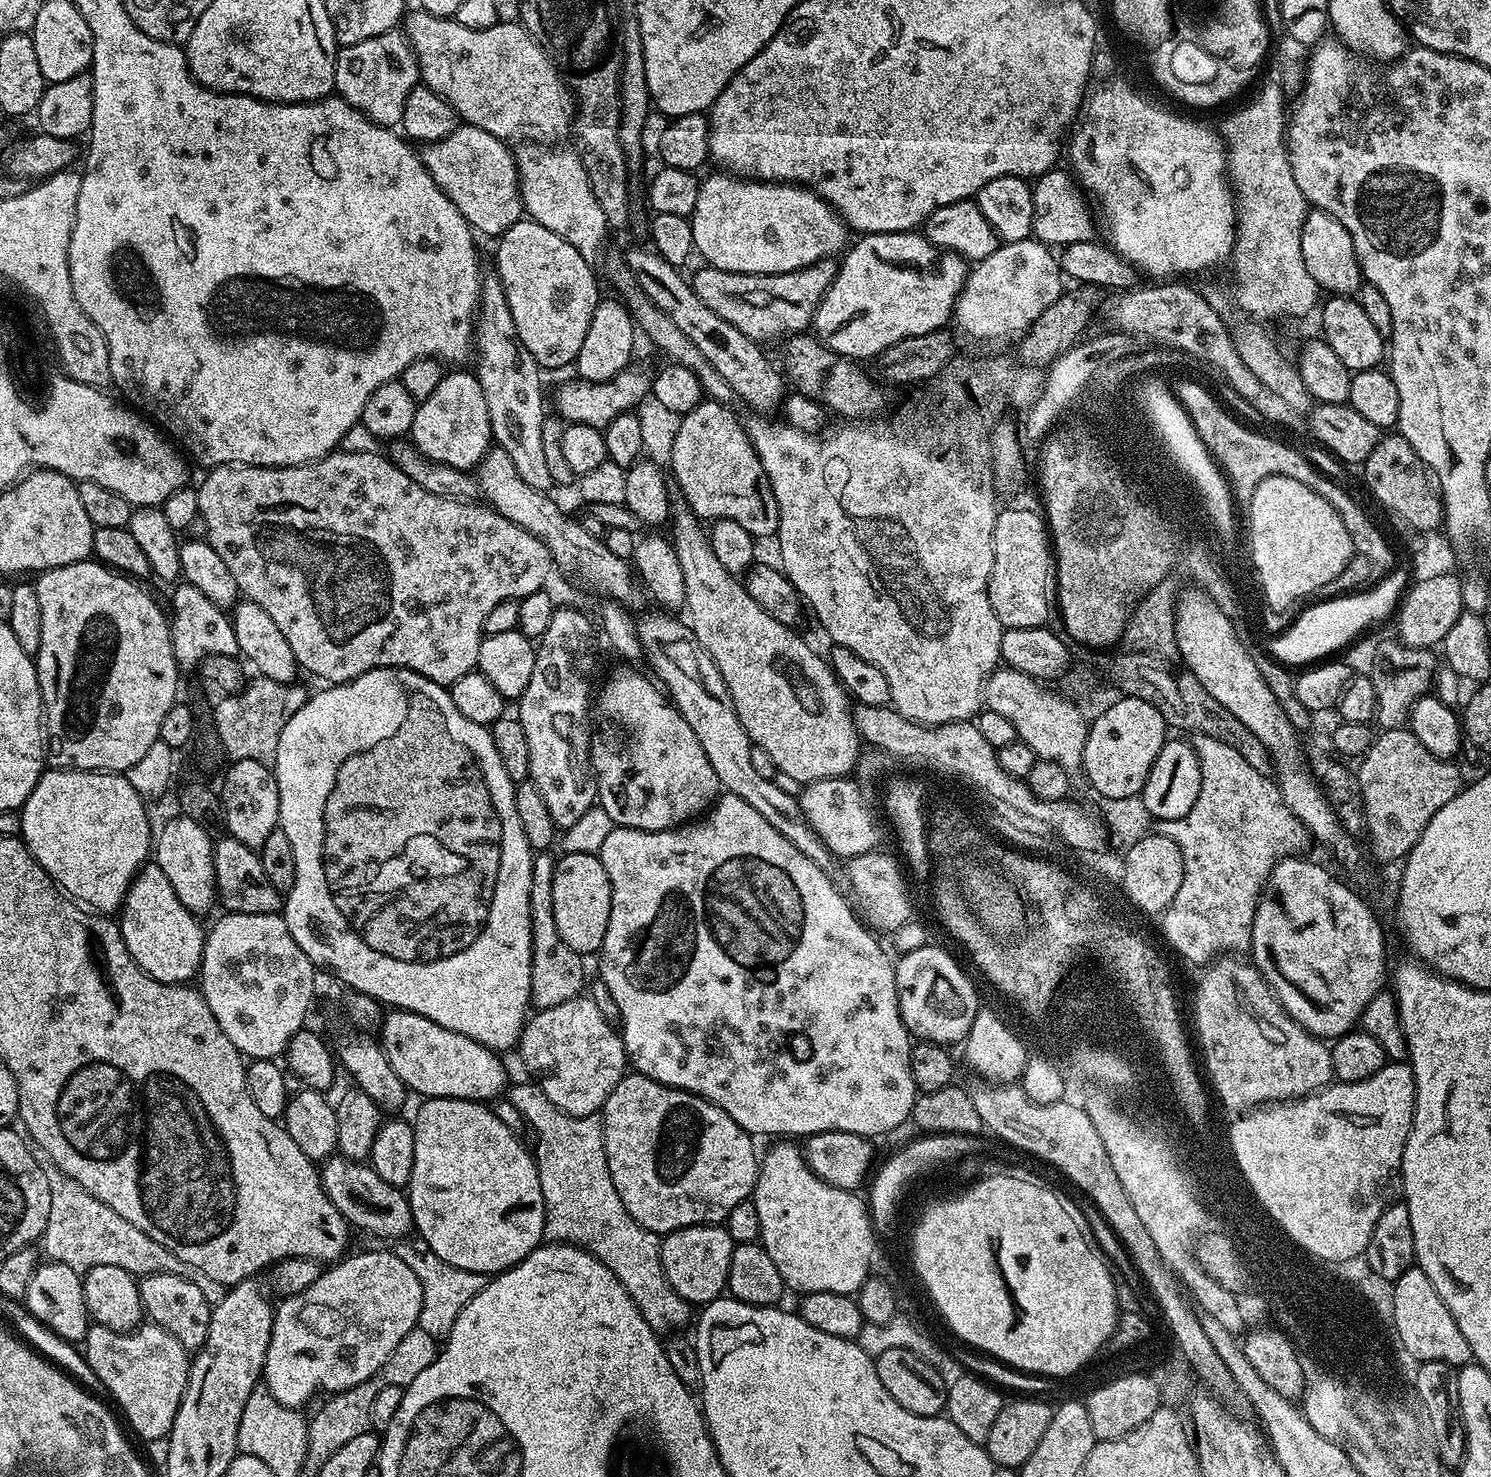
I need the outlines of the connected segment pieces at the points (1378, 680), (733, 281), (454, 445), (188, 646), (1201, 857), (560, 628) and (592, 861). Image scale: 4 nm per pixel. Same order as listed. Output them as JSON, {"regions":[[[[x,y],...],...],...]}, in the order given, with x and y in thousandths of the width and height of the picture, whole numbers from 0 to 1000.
{"regions":[[[[938,434],[928,435],[923,440],[918,457],[922,463],[923,473],[922,490],[927,494],[941,493],[948,475],[958,469],[963,452],[962,442],[960,439],[946,439]]],[[[556,175],[527,186],[501,187],[497,184],[485,184],[477,180],[469,180],[463,192],[468,202],[471,202],[482,215],[487,215],[490,221],[495,221],[500,229],[513,232],[522,227],[526,229],[529,226],[539,225],[541,223],[539,221],[545,219],[547,209],[558,193],[561,181],[561,177]]],[[[301,251],[294,259],[288,269],[281,271],[278,280],[275,297],[286,310],[294,314],[317,318],[331,303],[329,278],[326,278],[326,267],[323,267],[322,257],[316,251]]],[[[125,394],[117,396],[115,401],[115,414],[114,412],[114,425],[115,427],[115,437],[117,445],[121,453],[131,453],[134,448],[140,443],[152,443],[158,444],[161,441],[157,432],[157,427],[154,415],[150,412],[144,410],[133,397]]],[[[804,497],[800,498],[798,503],[806,519],[806,535],[798,551],[791,555],[779,555],[777,558],[779,565],[790,570],[790,575],[793,575],[794,582],[794,594],[793,600],[790,600],[789,611],[785,612],[777,623],[781,638],[793,649],[808,654],[819,646],[838,644],[841,619],[853,587],[865,580],[872,580],[877,570],[879,571],[879,565],[877,560],[861,545],[858,531],[855,527],[852,525],[844,524],[844,521],[841,521],[841,519],[838,519],[828,505],[822,505],[822,502],[817,502],[817,500]]],[[[386,410],[374,411],[372,418],[369,418],[369,424],[366,424],[366,429],[364,429],[359,436],[359,448],[358,448],[358,456],[355,456],[355,464],[347,475],[347,486],[350,489],[350,494],[353,494],[353,503],[355,504],[355,521],[354,522],[356,529],[361,532],[361,538],[366,542],[366,547],[369,548],[369,554],[372,554],[374,561],[378,562],[385,559],[393,548],[398,546],[401,542],[400,535],[400,526],[398,522],[397,513],[396,511],[396,497],[394,498],[394,479],[397,477],[397,454],[400,452],[400,444],[397,442],[397,422],[394,420],[394,417],[392,414],[388,414]]],[[[378,577],[374,582],[372,589],[372,625],[374,626],[374,632],[377,632],[377,638],[382,640],[382,643],[390,646],[402,645],[405,639],[406,630],[409,627],[409,611],[410,610],[410,601],[409,594],[404,586],[402,579],[382,578]]]]}

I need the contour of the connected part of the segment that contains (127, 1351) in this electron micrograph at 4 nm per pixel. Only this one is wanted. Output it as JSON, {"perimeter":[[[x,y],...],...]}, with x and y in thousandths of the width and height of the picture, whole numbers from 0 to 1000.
{"perimeter":[[[95,896],[89,902],[77,902],[62,896],[55,908],[59,926],[72,939],[79,953],[86,961],[85,966],[97,975],[109,976],[117,965],[117,957],[122,949],[126,935],[127,915],[109,898]]]}

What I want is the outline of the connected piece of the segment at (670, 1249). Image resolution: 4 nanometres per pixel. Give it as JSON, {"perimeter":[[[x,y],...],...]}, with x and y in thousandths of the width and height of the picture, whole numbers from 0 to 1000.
{"perimeter":[[[466,829],[447,835],[443,841],[444,860],[449,871],[465,884],[471,884],[484,879],[488,871],[488,861],[492,841],[488,831],[479,829]]]}

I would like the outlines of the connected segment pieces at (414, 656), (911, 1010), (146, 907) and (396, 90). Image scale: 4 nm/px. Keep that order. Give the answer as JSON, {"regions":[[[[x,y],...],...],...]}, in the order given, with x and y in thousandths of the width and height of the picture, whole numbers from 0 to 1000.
{"regions":[[[[226,305],[208,314],[191,317],[150,314],[139,318],[137,322],[140,323],[133,328],[131,334],[133,349],[137,352],[140,368],[144,370],[144,373],[148,376],[149,381],[152,381],[154,389],[157,389],[157,394],[160,394],[162,404],[176,410],[176,413],[178,413],[178,416],[181,416],[181,418],[186,423],[186,427],[189,427],[192,435],[195,435],[195,440],[197,440],[199,450],[209,458],[220,460],[217,462],[221,464],[232,463],[252,452],[274,452],[291,462],[302,464],[307,459],[319,452],[325,422],[329,413],[331,413],[334,408],[349,407],[363,400],[366,386],[371,383],[369,372],[358,362],[347,357],[324,341],[302,339],[300,336],[283,332],[280,326],[270,321],[270,318],[267,318],[261,309],[255,306],[235,307]]],[[[623,638],[618,643],[604,647],[600,651],[600,654],[602,681],[610,699],[615,705],[643,708],[659,682],[651,662],[644,656],[643,651],[634,643]]],[[[100,584],[91,591],[91,595],[89,596],[89,599],[86,601],[86,607],[82,611],[82,617],[79,620],[79,625],[80,627],[80,632],[85,638],[85,643],[90,649],[90,651],[94,655],[96,658],[101,662],[103,662],[109,666],[126,666],[132,663],[135,653],[136,651],[137,636],[138,633],[137,626],[134,626],[135,624],[127,616],[125,616],[125,613],[122,613],[122,611],[119,611],[119,605],[117,605],[117,600],[114,600],[114,594],[111,594],[111,592],[109,592],[109,589],[104,584]]],[[[264,20],[259,23],[254,23],[251,26],[245,26],[243,28],[231,30],[225,36],[225,62],[228,67],[258,87],[265,87],[268,85],[270,74],[272,72],[272,66],[275,64],[275,61],[280,60],[282,56],[282,43],[279,41],[278,34],[270,21]]]]}

